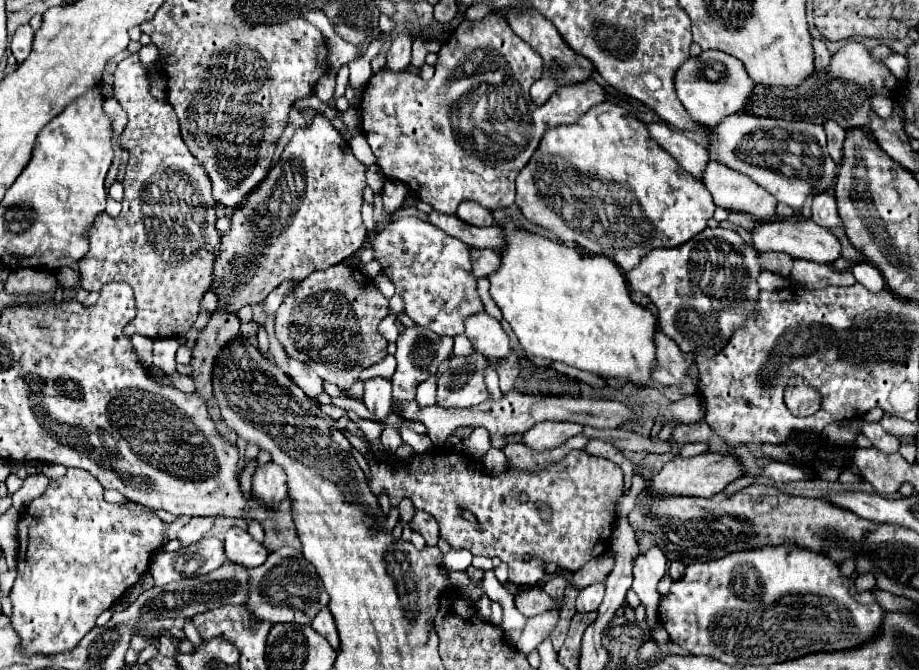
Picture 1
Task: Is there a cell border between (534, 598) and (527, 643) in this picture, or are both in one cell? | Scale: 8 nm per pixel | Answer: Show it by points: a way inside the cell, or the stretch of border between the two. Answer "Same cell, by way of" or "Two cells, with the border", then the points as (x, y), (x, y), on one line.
Two cells, with the border (530, 618), (542, 615), (546, 612), (558, 610)

